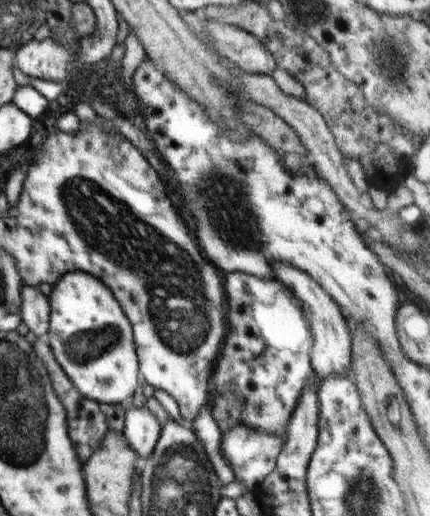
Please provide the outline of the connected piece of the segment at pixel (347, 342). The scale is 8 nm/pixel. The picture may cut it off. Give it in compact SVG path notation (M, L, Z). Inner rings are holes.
M270 259L270 266L274 270L272 277L291 289L308 315L310 330L314 336L309 355L311 368L315 370L316 375L321 380L326 379L330 374L348 374L351 366L352 336L350 336L350 328L347 326L343 310L308 273L286 263L286 261Z

